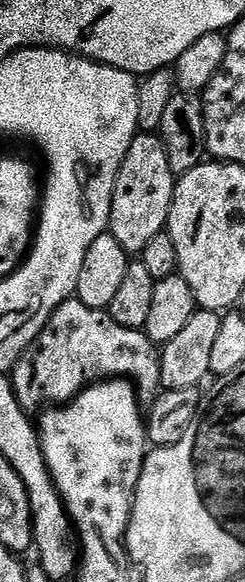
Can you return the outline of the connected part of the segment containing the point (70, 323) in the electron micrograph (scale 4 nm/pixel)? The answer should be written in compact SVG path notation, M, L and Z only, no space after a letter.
M76 297L66 298L56 306L53 316L48 316L45 330L40 332L39 342L35 347L37 356L33 359L33 383L49 405L72 403L73 398L86 387L107 379L129 380L137 388L137 397L142 404L148 405L157 398L162 390L161 356L158 344L152 343L144 330L127 329L110 317L108 310L91 309Z

